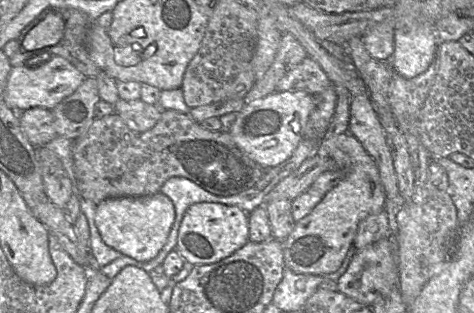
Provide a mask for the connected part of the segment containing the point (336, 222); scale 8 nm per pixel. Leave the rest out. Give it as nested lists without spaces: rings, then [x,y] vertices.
[[[346,132],[334,139],[330,158],[336,162],[337,169],[344,173],[342,180],[323,197],[307,216],[296,222],[293,231],[282,243],[285,266],[296,273],[323,275],[337,271],[349,249],[354,245],[361,220],[368,215],[385,210],[386,195],[381,183],[378,166],[354,135]]]

